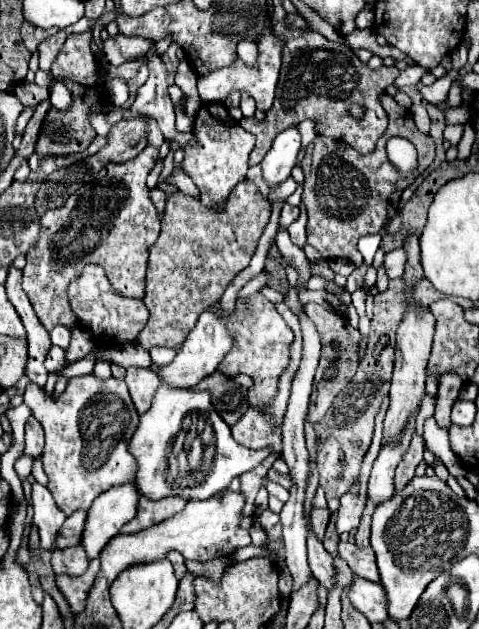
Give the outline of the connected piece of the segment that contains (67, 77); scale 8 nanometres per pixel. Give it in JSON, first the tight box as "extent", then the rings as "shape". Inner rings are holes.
{"extent":[36,31,106,159],"shape":[[[92,31],[80,33],[80,35],[70,35],[66,39],[62,51],[58,53],[56,61],[52,63],[50,73],[54,75],[54,79],[62,81],[70,89],[72,105],[66,111],[52,107],[46,113],[46,119],[42,123],[40,137],[36,143],[36,153],[40,159],[52,157],[52,155],[54,157],[66,157],[72,153],[82,153],[96,139],[96,131],[90,125],[90,115],[92,115],[94,107],[98,107],[102,113],[106,111],[106,97],[104,97],[104,77],[100,73],[94,51],[90,49],[90,41],[92,41]]]}

